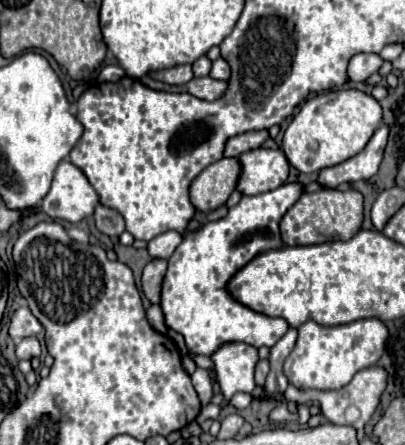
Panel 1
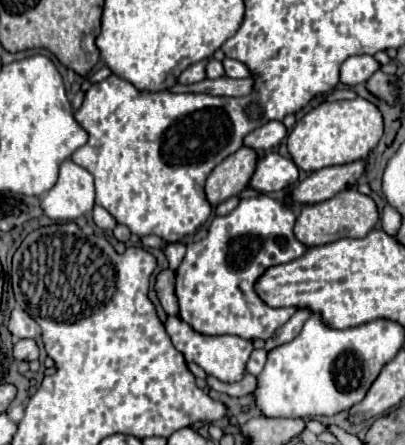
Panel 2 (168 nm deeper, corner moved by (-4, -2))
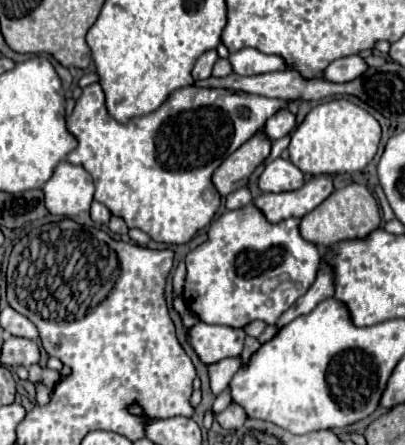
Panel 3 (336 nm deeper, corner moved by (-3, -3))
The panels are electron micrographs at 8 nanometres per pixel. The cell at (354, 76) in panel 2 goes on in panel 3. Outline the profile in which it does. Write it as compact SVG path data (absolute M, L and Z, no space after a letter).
M349 55L349 57L341 57L341 59L331 61L323 71L323 79L331 81L331 83L347 83L347 81L357 79L365 71L367 71L367 65L365 65L363 57Z

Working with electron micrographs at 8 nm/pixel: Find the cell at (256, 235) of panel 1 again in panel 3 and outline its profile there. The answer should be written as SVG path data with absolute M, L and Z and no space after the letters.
M249 203L215 219L209 229L209 239L187 255L187 281L183 299L185 305L205 323L217 323L227 327L245 327L255 319L261 319L265 323L277 323L281 313L287 311L315 281L319 259L321 255L315 243L309 243L301 237L299 219L285 219L277 225L271 225L261 215L261 211L253 203Z

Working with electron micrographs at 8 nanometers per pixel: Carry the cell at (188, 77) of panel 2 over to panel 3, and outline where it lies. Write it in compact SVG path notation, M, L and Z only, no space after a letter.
M211 49L211 51L205 51L197 63L195 63L195 69L193 69L193 79L195 81L203 81L203 79L209 79L211 77L211 69L215 65L215 61L219 59L217 55L217 49Z

